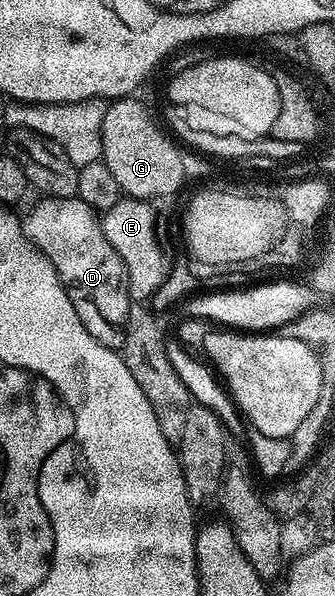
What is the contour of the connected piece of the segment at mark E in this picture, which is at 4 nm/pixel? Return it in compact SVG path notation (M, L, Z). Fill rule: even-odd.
M121 197L111 205L101 216L101 228L111 241L115 253L125 266L129 282L129 297L133 301L152 300L153 294L163 285L171 263L165 260L165 251L161 248L161 239L157 236L157 215L154 204L143 199Z

